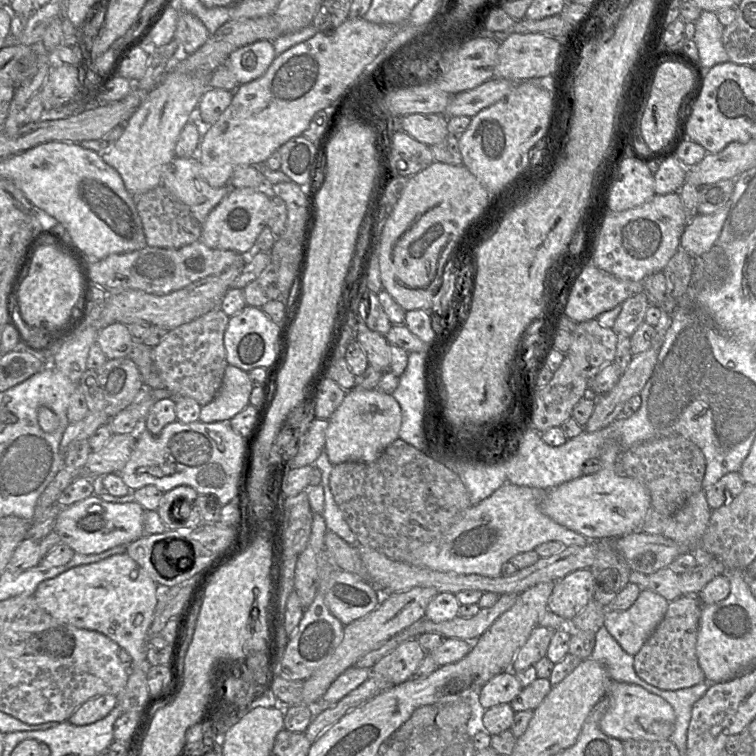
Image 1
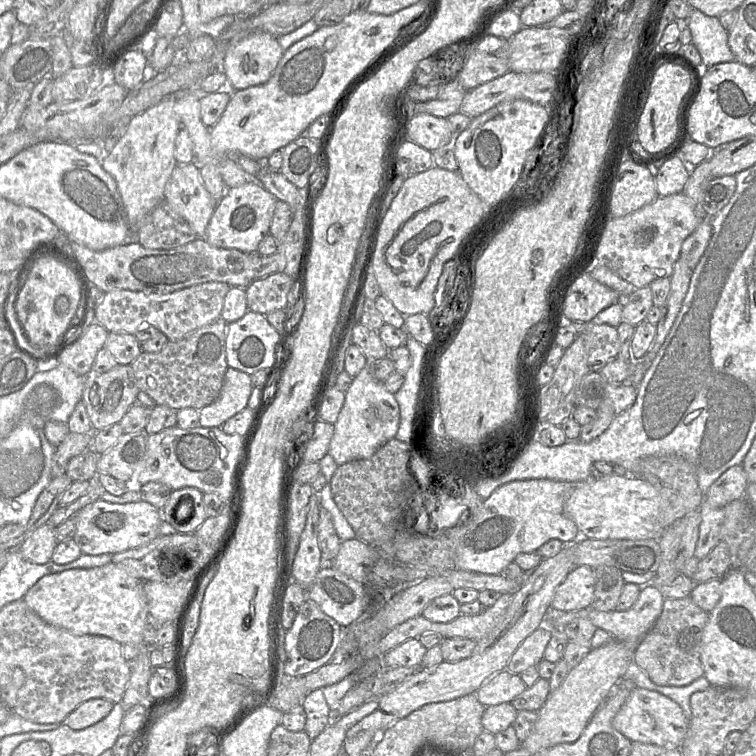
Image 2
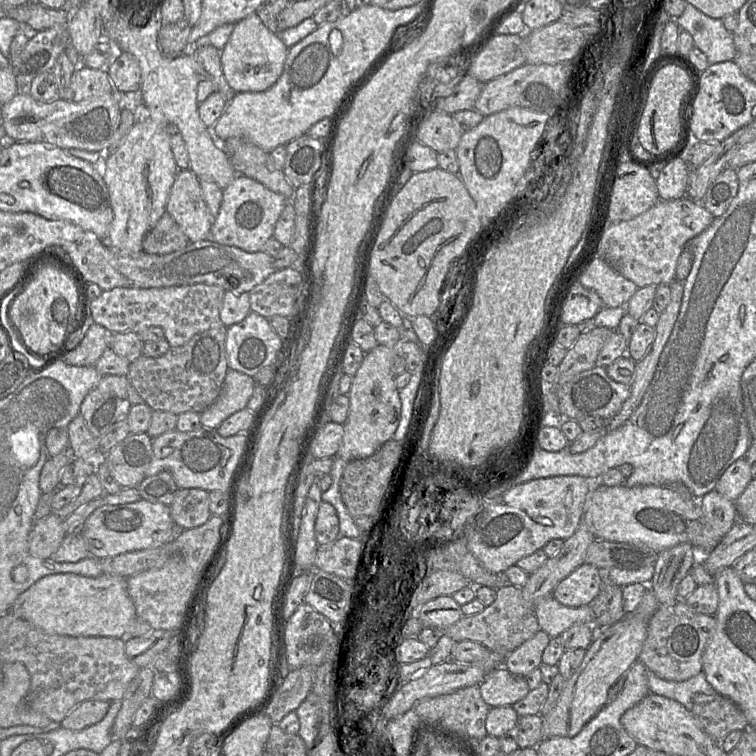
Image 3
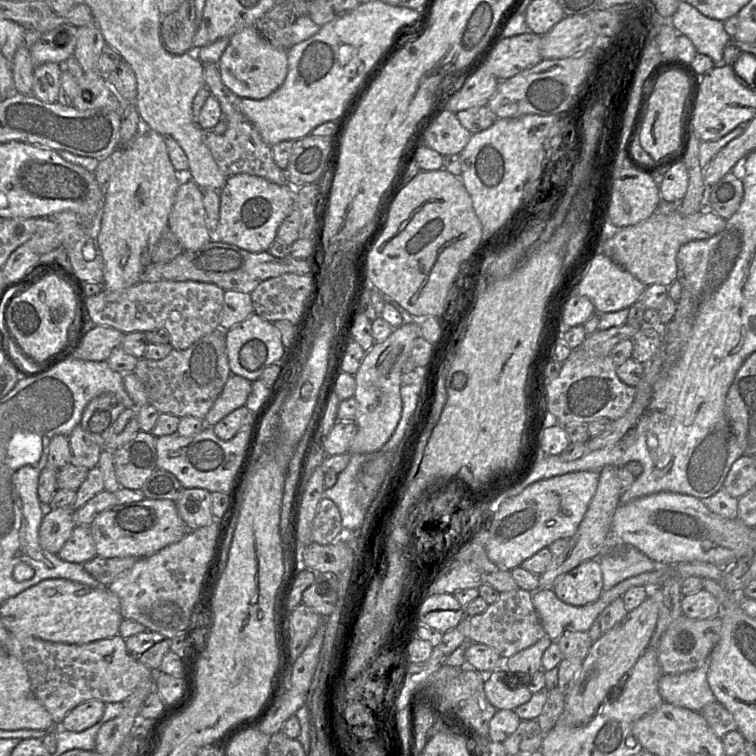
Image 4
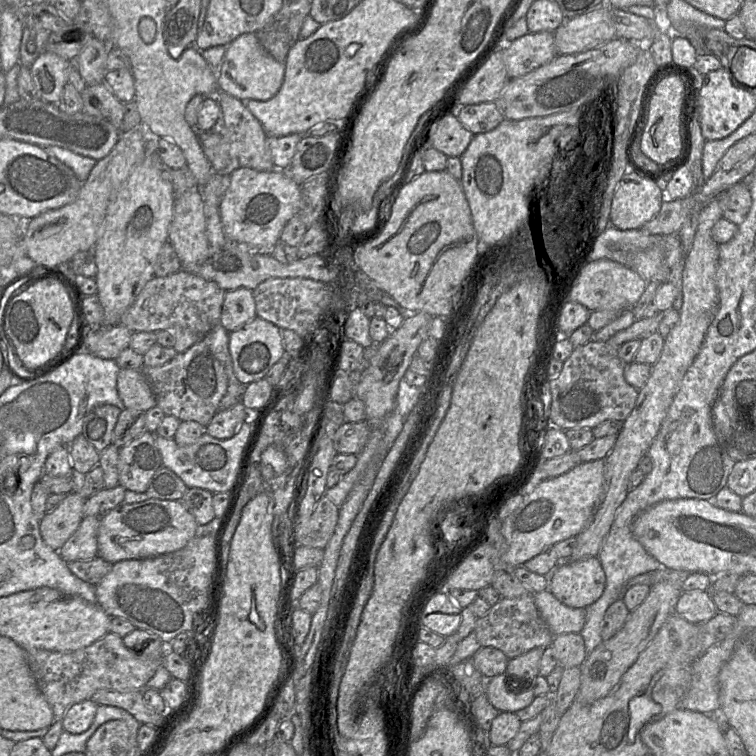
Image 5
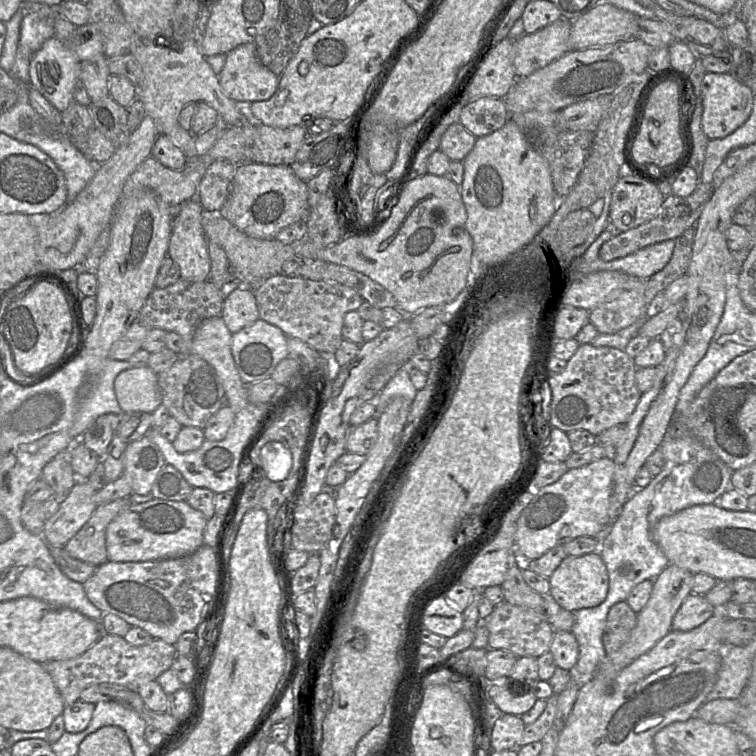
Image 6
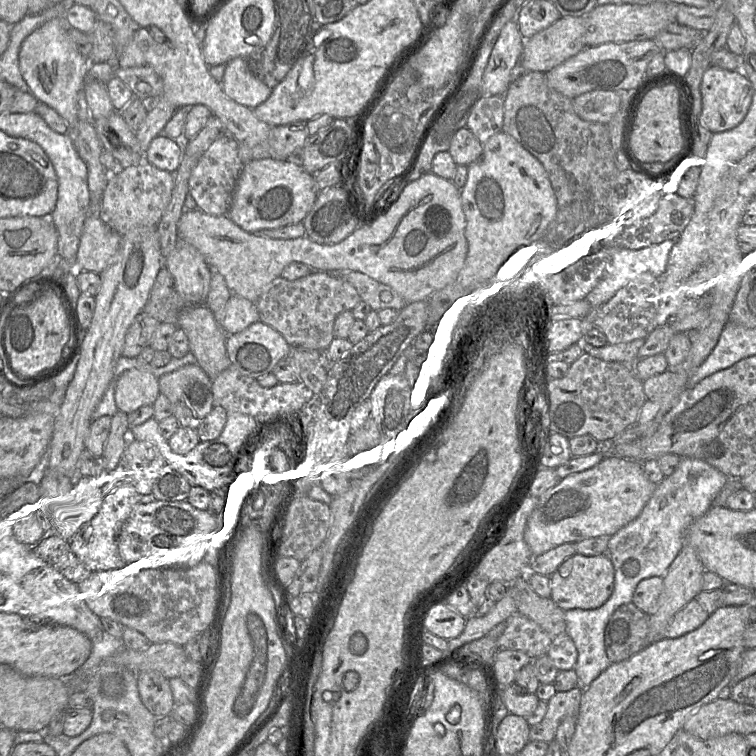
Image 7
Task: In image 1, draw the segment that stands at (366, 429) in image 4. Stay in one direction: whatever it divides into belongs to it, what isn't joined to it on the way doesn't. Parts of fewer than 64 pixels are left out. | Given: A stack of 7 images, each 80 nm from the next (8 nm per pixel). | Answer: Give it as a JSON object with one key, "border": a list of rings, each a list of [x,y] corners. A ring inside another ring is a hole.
{"border":[[[353,388],[328,421],[324,451],[333,465],[347,461],[372,463],[399,437],[402,413],[392,395],[377,389]]]}

